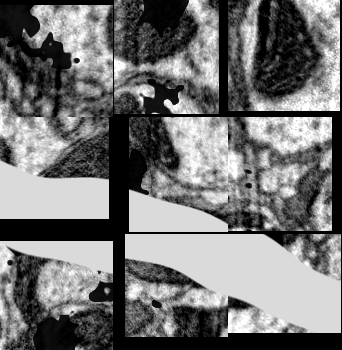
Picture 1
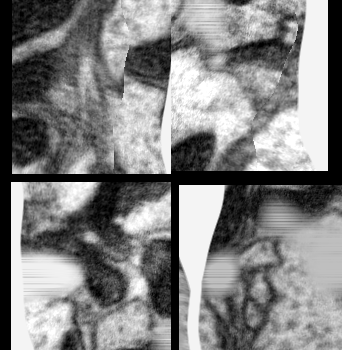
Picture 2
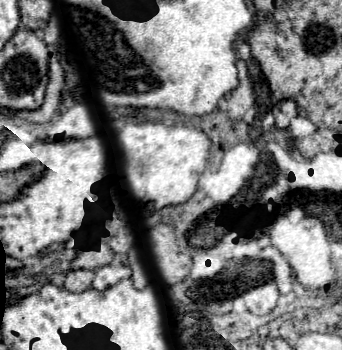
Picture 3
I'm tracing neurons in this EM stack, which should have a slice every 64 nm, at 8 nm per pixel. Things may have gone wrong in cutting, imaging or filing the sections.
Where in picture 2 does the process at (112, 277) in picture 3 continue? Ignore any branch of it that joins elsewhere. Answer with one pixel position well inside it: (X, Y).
(260, 290)

